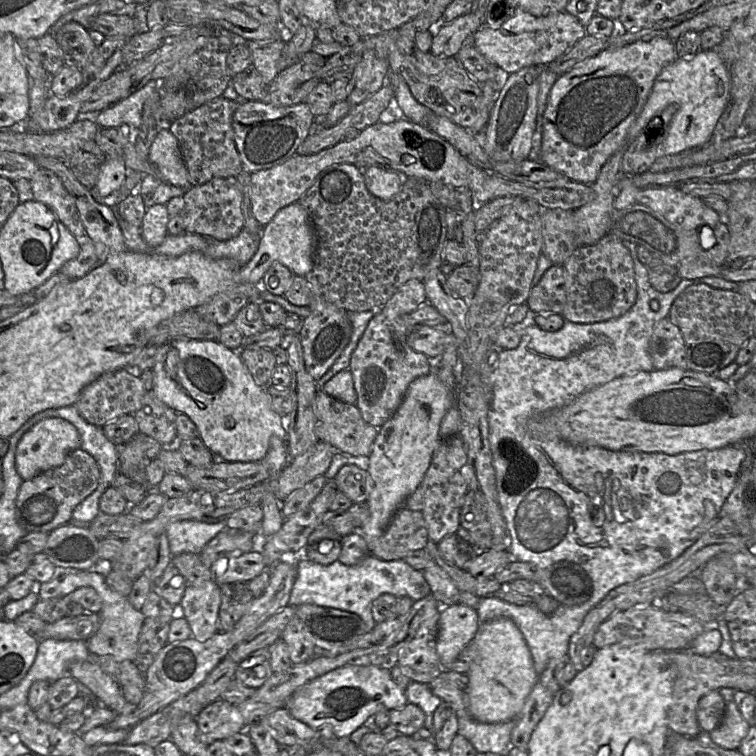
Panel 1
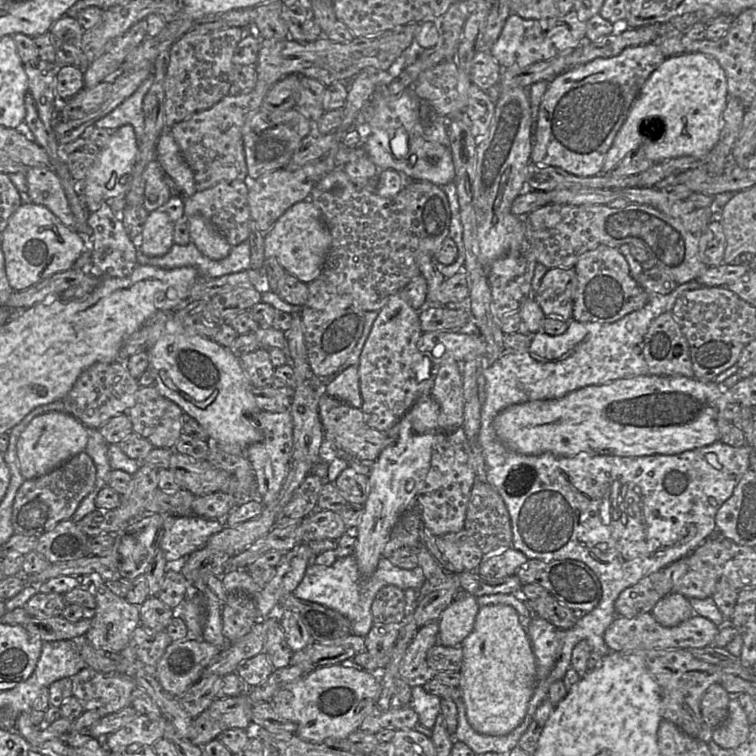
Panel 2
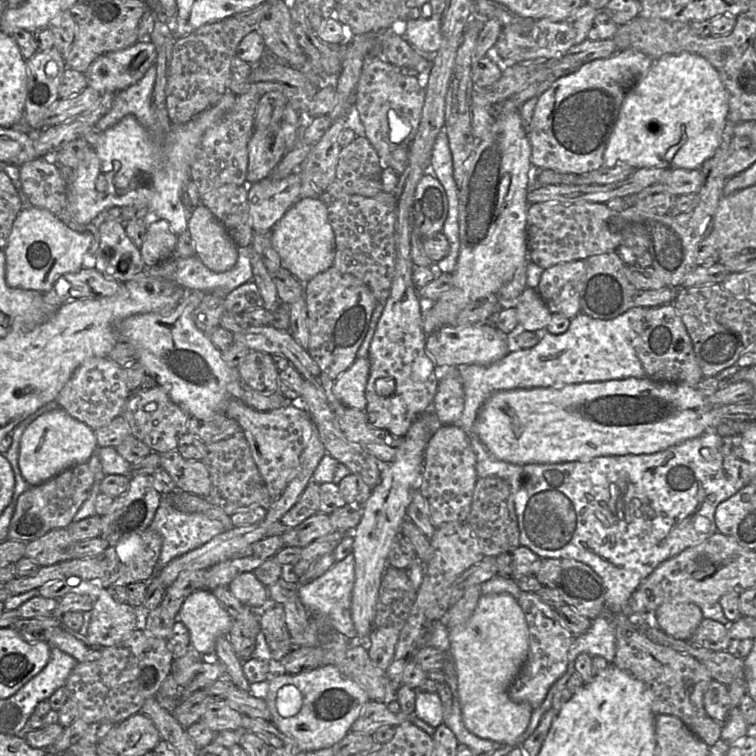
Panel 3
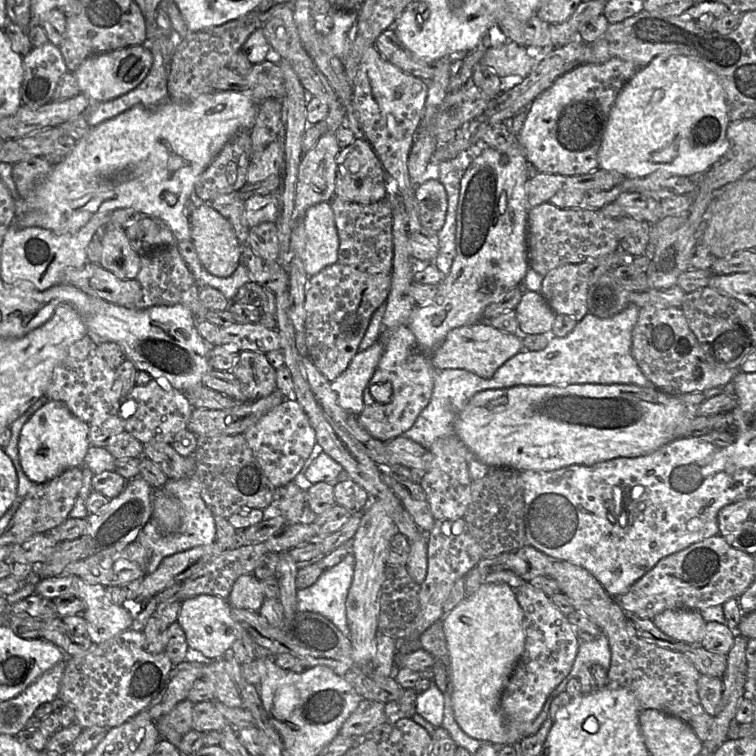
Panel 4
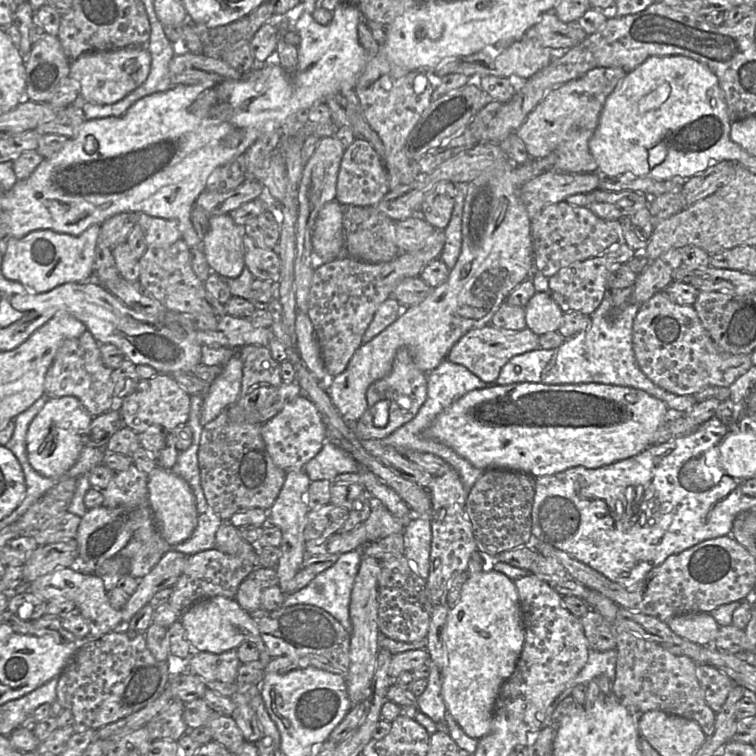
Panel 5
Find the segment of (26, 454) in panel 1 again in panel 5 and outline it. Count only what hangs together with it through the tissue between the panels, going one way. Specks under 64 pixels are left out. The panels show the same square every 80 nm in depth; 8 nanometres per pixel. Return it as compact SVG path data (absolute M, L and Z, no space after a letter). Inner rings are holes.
M74 396L50 398L30 423L26 435L28 461L45 477L60 477L76 463L85 447L92 416Z

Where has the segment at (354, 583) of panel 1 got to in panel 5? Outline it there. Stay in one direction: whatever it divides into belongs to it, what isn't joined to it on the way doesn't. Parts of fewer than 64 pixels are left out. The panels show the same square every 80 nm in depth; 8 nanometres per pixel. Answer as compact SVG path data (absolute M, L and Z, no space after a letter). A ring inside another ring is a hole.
M352 550L341 554L338 560L331 567L317 574L307 586L294 593L286 594L282 607L289 607L297 604L310 604L317 606L331 614L341 623L344 629L351 634L352 623L349 615L349 605L352 588L361 559L362 553L360 550Z

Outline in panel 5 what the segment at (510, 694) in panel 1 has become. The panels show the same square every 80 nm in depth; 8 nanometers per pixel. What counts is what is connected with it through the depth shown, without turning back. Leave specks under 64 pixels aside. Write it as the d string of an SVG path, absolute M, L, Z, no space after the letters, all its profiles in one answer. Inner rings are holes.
M493 569L469 575L458 602L449 610L446 623L446 666L440 671L442 697L446 710L463 731L477 740L492 728L493 712L503 684L516 668L525 642L522 608L513 580Z

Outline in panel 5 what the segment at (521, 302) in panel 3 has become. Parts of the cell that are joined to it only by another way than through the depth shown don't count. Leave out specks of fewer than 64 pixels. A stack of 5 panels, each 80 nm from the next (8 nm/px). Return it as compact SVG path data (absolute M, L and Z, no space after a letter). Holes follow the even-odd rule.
M536 292L525 305L526 327L537 335L559 329L563 311L548 292Z

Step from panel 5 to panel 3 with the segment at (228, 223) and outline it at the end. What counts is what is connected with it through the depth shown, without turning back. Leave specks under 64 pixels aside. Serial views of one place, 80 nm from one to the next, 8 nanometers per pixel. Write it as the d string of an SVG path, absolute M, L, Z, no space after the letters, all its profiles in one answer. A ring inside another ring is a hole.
M204 205L192 209L188 217L190 233L196 256L214 272L232 269L238 259L238 246L226 228Z

